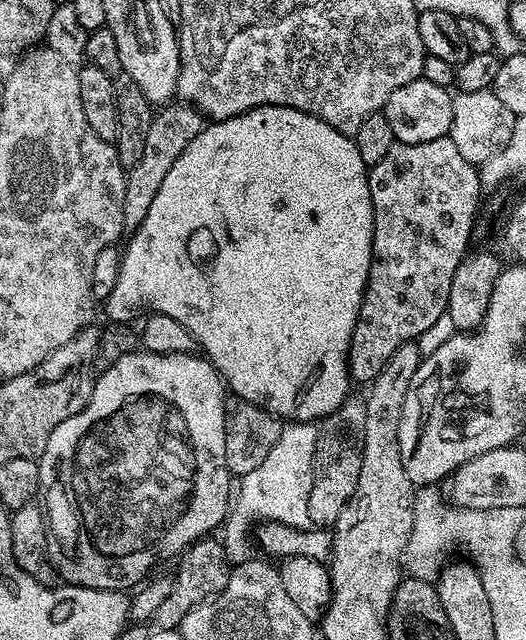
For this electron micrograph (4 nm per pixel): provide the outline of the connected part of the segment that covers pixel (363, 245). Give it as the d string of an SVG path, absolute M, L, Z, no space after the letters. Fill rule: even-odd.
M257 106L255 110L240 116L211 121L198 133L196 140L180 152L176 164L172 164L148 216L129 235L130 243L121 251L122 263L116 288L104 299L107 319L111 323L129 323L130 310L139 306L142 312L153 312L172 316L180 324L194 332L196 346L205 357L216 364L218 374L235 398L248 400L260 408L271 411L275 418L287 423L317 423L327 418L340 404L344 404L351 393L350 341L360 316L360 304L366 291L366 281L370 271L370 261L374 258L372 240L374 239L374 213L370 195L368 167L360 160L353 137L336 132L332 124L324 124L308 112L283 106Z

